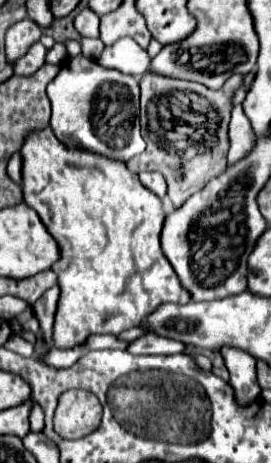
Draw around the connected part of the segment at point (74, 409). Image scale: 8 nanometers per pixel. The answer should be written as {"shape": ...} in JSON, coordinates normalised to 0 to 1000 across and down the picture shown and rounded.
{"shape":[[[251,842],[221,855],[199,892],[199,929],[229,946],[310,946],[369,916],[376,881],[354,855],[310,842]]]}

